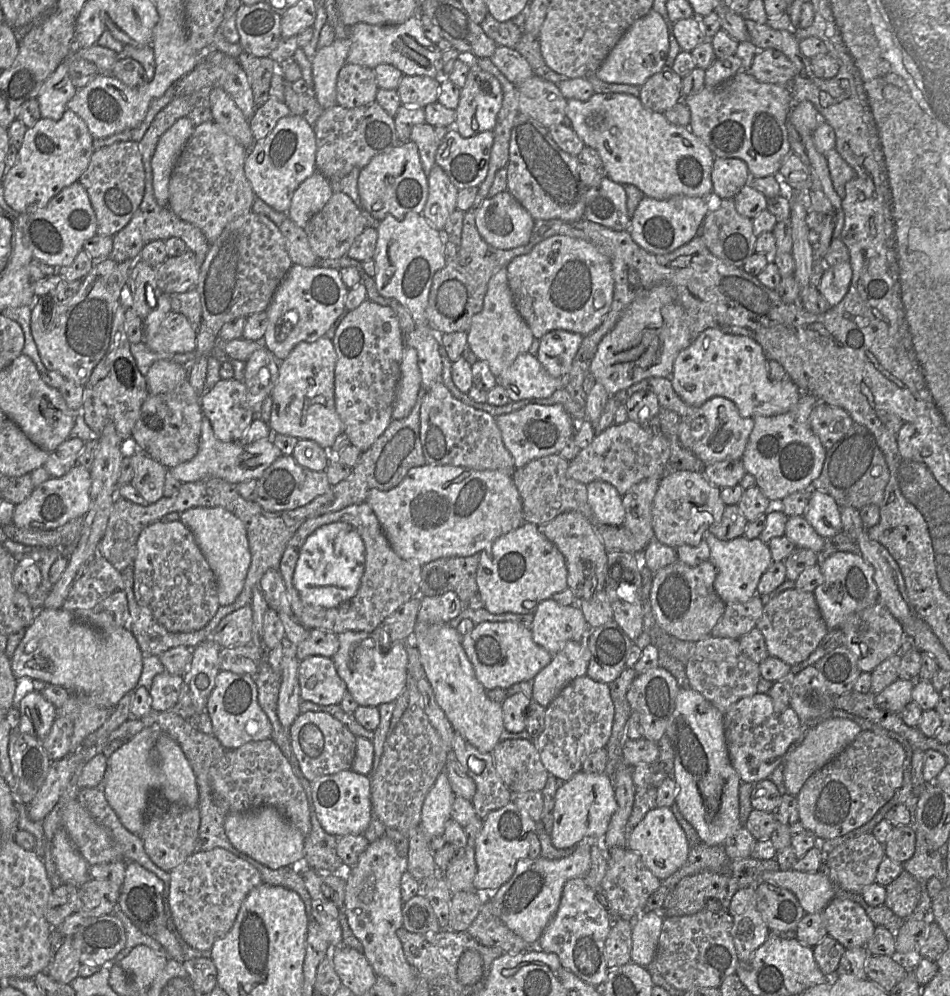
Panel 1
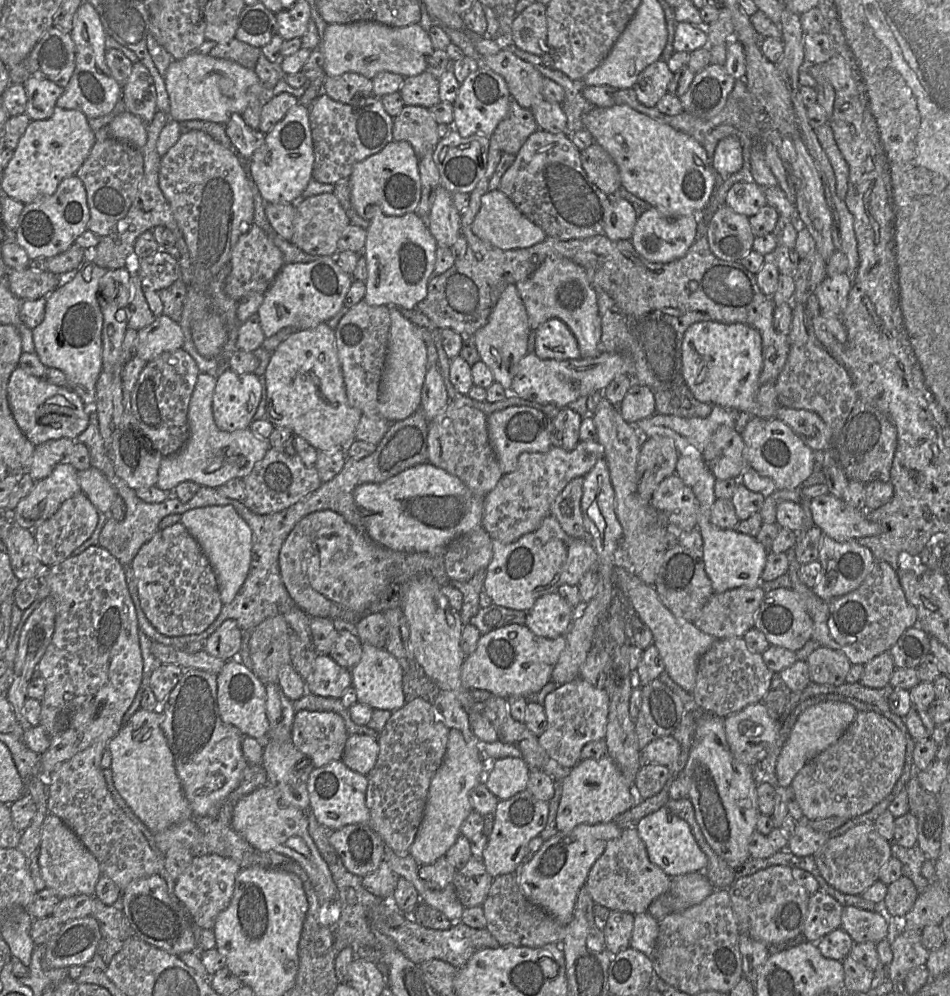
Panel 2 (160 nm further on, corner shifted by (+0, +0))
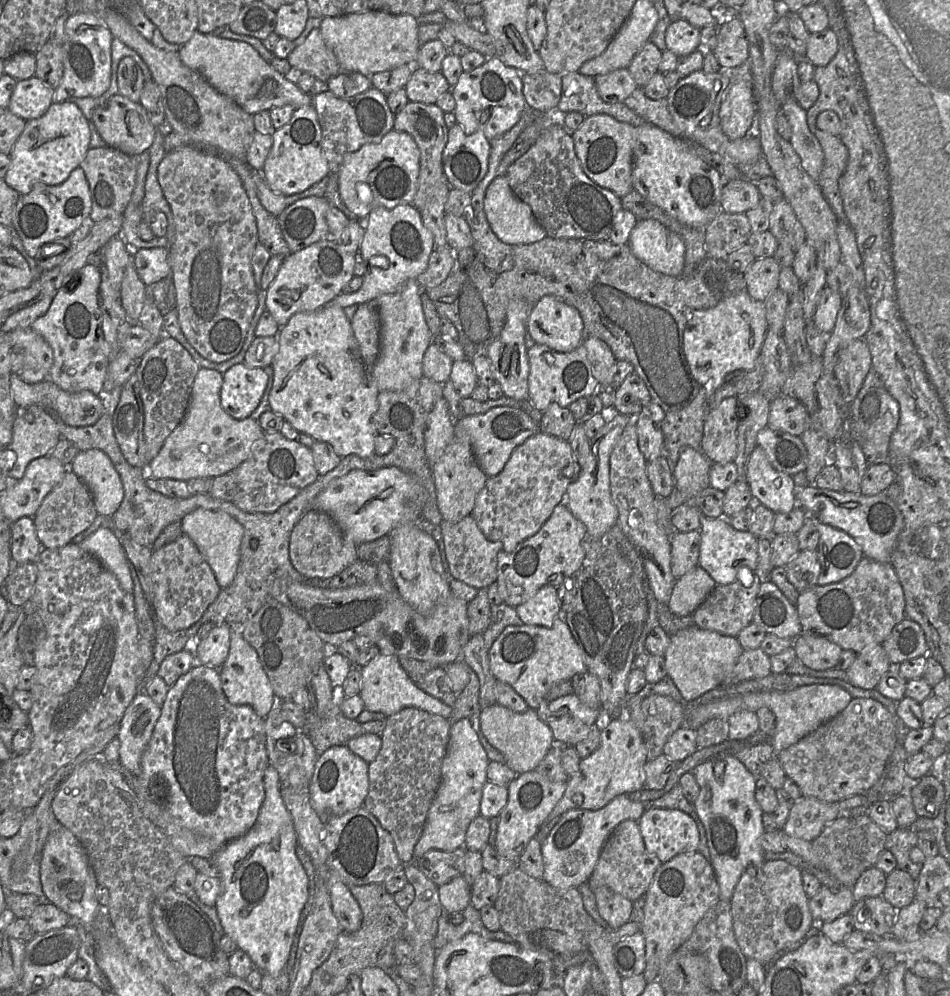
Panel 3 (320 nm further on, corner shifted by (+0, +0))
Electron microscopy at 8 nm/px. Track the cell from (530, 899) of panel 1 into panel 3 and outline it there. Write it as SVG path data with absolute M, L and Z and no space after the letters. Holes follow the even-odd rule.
M621 794L596 811L572 809L565 812L541 843L544 865L542 880L558 889L577 888L586 883L615 827L625 820L638 821L644 811L643 803L632 801L627 795Z

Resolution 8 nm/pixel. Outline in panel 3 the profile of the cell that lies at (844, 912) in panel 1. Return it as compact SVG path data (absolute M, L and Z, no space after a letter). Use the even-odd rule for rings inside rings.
M882 896L855 902L850 910L853 929L877 938L890 935L896 920L896 910Z

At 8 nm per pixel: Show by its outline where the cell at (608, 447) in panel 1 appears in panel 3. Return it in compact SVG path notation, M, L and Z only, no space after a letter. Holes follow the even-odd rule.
M539 429L513 450L498 475L488 477L486 484L476 497L471 516L488 540L501 542L503 551L511 552L520 543L538 533L554 508L566 499L566 490L569 484L578 477L580 469L568 441L544 434Z

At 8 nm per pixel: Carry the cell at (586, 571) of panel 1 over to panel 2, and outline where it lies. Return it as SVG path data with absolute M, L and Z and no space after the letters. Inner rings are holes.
M576 477L565 486L553 502L549 514L557 519L569 536L590 541L581 511L583 479L584 477Z

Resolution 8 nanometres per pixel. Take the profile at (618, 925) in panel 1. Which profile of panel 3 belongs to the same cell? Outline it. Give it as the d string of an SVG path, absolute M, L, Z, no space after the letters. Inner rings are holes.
M605 886L593 889L597 909L609 930L617 930L627 923L632 911L632 901Z

